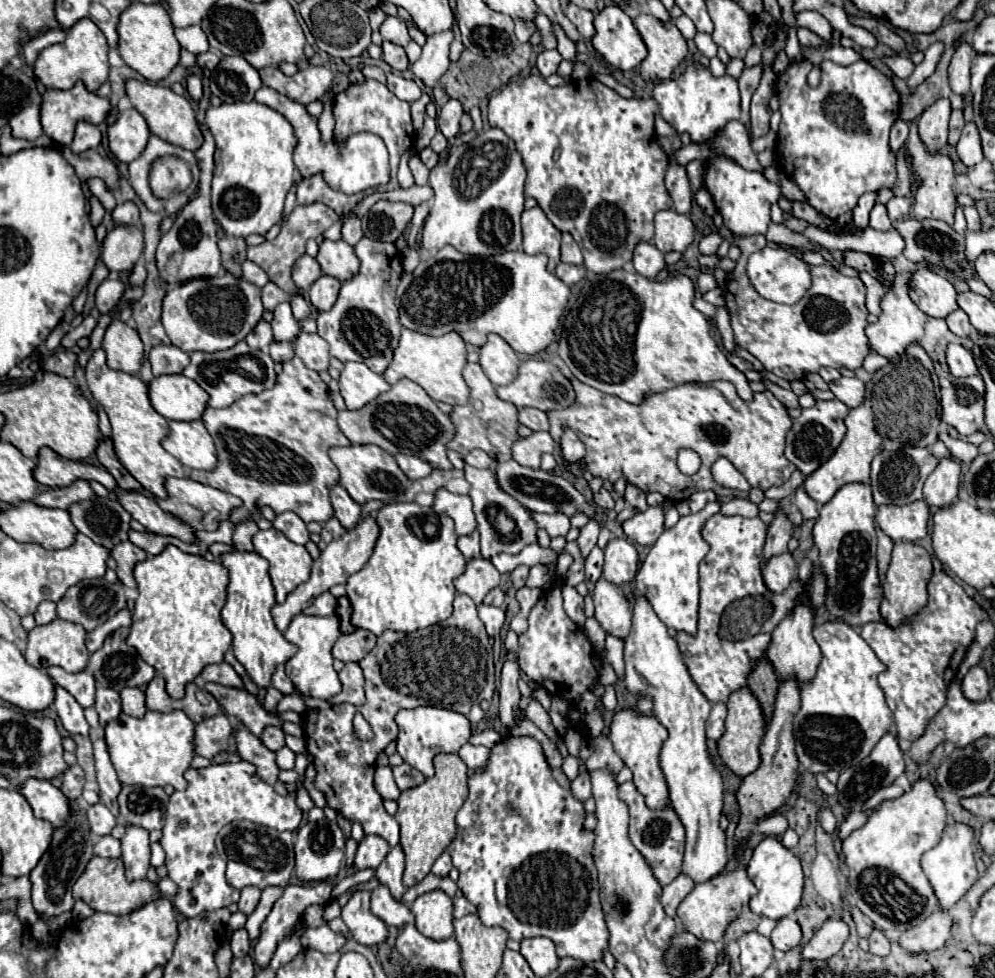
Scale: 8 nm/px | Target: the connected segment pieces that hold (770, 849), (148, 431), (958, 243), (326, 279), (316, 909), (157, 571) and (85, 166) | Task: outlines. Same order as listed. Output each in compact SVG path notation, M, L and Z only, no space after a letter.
M765 837L753 851L753 857L747 865L747 875L757 887L757 895L749 899L749 909L755 915L769 917L779 921L781 917L787 917L791 911L795 911L801 903L803 895L803 871L799 857L787 849L777 837Z
M97 349L89 359L85 367L85 377L93 399L105 409L111 421L111 439L117 459L147 491L165 499L167 497L167 491L163 487L165 477L185 477L187 471L183 471L183 465L161 447L161 439L169 433L169 427L167 419L161 417L151 407L147 397L147 385L137 375L109 369L105 363L103 349Z
M901 217L895 223L895 229L905 241L903 255L909 261L913 261L917 265L927 261L931 265L947 267L947 271L955 271L955 263L963 263L963 251L965 251L963 235L957 233L949 223L943 223L939 219L905 219L905 217Z
M321 275L321 277L311 285L311 289L309 289L311 303L313 303L319 311L331 309L333 303L335 303L335 299L337 299L339 287L341 287L341 283L339 283L335 277Z
M311 905L305 909L303 913L303 919L307 923L307 927L319 927L319 925L325 925L327 921L323 919L323 907L321 905Z
M167 545L159 555L135 565L135 581L139 587L139 597L135 601L127 643L131 643L139 651L139 657L145 663L155 667L155 671L163 675L167 693L173 699L181 699L185 695L185 685L191 683L209 663L221 663L225 651L231 647L231 633L223 625L219 615L227 599L225 587L229 583L229 571L217 561L207 561L205 557L183 553L175 545Z
M63 147L63 155L73 165L75 173L79 175L79 179L99 177L99 179L103 179L107 183L109 189L117 187L117 179L119 179L117 167L109 159L103 159L95 149L77 155L69 147Z

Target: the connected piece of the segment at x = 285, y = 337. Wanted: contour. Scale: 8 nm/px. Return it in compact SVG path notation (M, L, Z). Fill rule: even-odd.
M279 303L275 309L273 309L273 321L271 321L271 327L273 327L273 339L275 341L295 341L297 333L299 333L299 323L293 319L291 315L291 307L289 303Z

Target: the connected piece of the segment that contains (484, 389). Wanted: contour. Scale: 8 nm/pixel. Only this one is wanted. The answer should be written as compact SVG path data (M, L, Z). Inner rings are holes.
M467 363L463 369L465 383L471 389L469 403L467 405L455 405L453 411L449 413L449 419L455 425L455 437L451 443L447 443L447 449L467 453L471 449L481 449L491 455L493 463L503 463L511 459L511 445L517 441L517 407L513 403L501 401L495 395L493 383L487 379L479 363Z

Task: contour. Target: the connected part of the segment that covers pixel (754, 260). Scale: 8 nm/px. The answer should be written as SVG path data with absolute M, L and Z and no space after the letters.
M765 247L765 249L757 251L757 253L753 253L749 257L749 263L747 263L747 275L749 275L749 281L757 289L759 295L767 297L769 301L785 303L785 305L797 303L809 291L809 285L811 285L809 265L805 261L801 261L797 255L793 255L793 253L785 251L785 249Z

